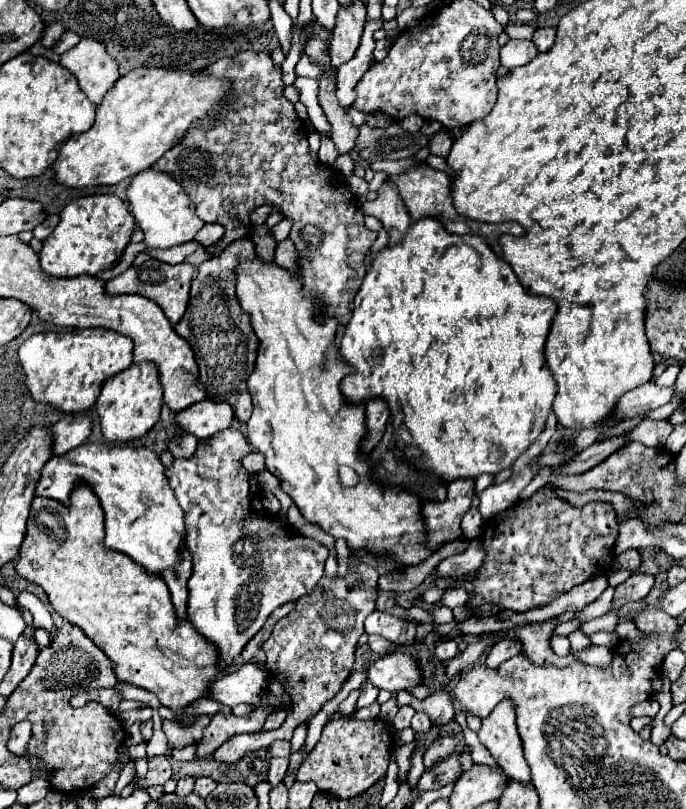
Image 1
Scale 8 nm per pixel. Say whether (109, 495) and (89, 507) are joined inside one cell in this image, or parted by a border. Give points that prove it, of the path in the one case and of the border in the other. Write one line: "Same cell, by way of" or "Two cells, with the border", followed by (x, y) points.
Two cells, with the border (89, 485), (95, 491), (96, 497), (100, 500), (101, 506), (103, 507), (103, 512), (105, 512), (105, 521)

